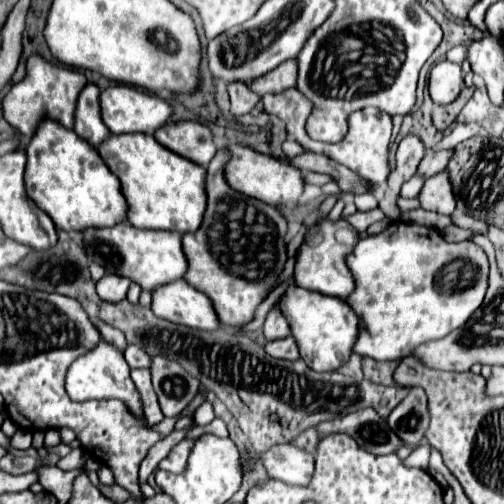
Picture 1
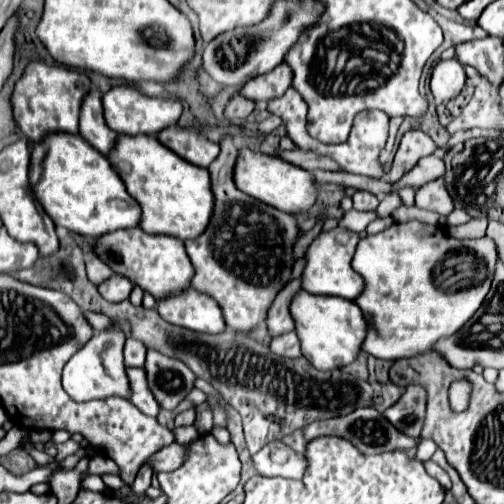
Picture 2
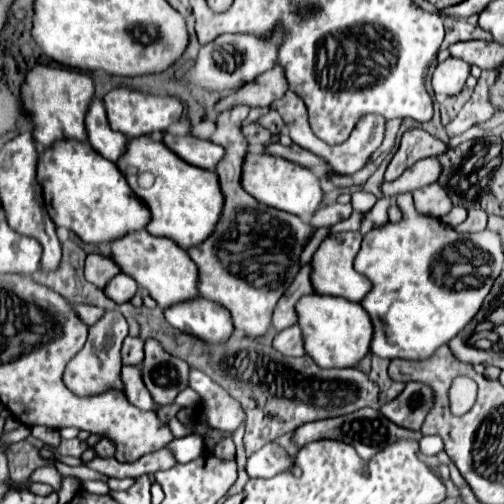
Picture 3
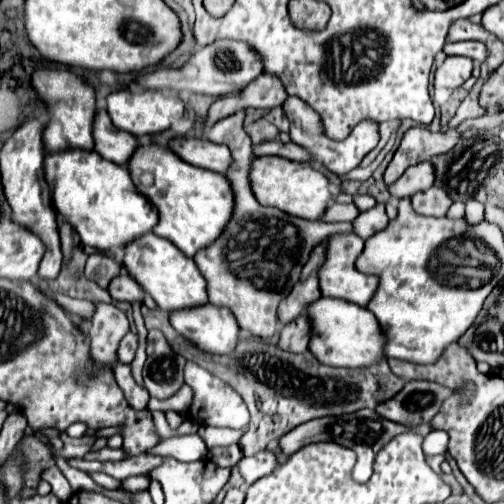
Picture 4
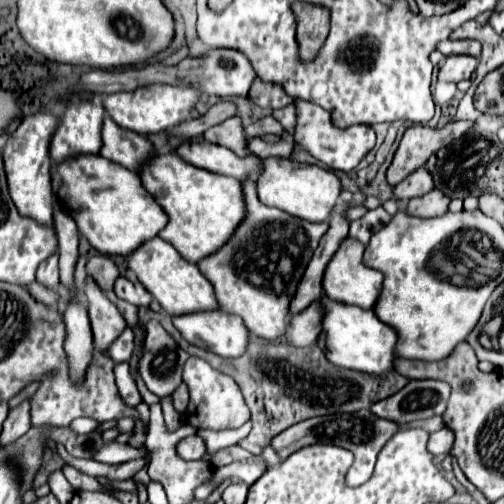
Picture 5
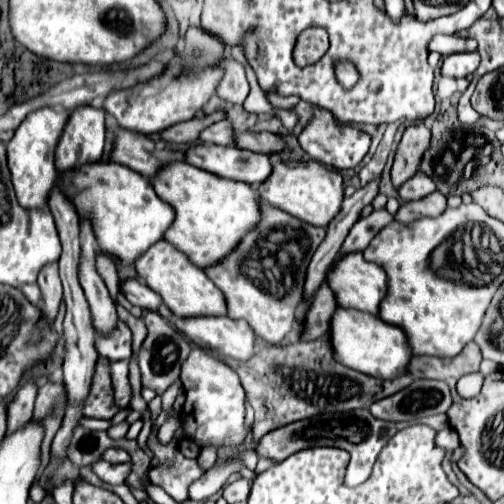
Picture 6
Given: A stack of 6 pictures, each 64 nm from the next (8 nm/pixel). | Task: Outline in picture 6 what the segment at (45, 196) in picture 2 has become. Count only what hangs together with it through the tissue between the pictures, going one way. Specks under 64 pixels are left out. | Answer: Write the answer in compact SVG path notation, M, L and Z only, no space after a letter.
M96 160L96 164L84 164L84 168L76 168L76 172L60 172L58 182L64 192L72 196L78 216L90 220L100 250L120 260L134 262L156 240L162 240L164 232L174 222L172 206L156 196L148 178L116 162L104 164L102 160Z

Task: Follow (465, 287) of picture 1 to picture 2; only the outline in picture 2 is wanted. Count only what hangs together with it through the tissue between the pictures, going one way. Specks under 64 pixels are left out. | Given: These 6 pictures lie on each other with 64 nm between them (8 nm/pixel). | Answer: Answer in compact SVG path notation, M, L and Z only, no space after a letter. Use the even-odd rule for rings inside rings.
M416 220L392 224L380 234L364 236L352 260L352 268L364 276L364 292L354 302L370 326L362 350L380 360L400 360L428 352L438 338L458 332L482 306L494 277L496 260L496 246L490 238L456 240L446 236L442 228ZM461 244L477 257L480 270L456 272L452 268L450 272L450 268L438 264L447 254L463 251Z

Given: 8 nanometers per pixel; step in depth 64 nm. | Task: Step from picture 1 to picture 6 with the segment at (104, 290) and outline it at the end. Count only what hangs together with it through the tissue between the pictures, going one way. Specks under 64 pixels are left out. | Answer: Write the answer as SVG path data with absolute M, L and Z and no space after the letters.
M136 278L124 280L124 282L120 284L120 292L128 298L128 302L132 302L134 306L140 306L140 308L156 310L156 308L162 304L160 296L158 296L154 290L150 290L144 282L136 280Z

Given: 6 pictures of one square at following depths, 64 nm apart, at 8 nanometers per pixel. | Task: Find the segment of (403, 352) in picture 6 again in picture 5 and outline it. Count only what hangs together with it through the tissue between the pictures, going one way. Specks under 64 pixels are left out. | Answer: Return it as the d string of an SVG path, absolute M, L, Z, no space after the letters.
M328 298L328 304L324 304L324 332L320 332L318 344L324 348L324 356L328 356L328 360L340 368L360 370L368 374L386 374L392 370L394 362L396 332L380 322L372 310L364 312L362 308L336 304Z

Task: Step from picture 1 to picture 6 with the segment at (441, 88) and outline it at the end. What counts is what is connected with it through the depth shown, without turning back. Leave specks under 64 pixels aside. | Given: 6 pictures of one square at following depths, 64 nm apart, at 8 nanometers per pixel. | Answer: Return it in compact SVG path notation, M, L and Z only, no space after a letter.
M462 52L462 54L452 54L446 56L442 62L442 76L450 78L464 78L474 74L474 70L480 64L480 54L478 52Z

